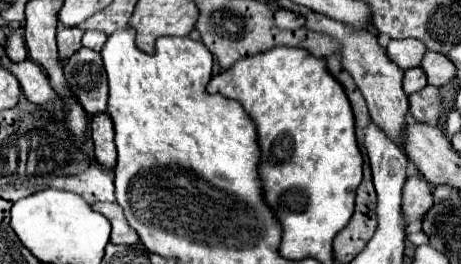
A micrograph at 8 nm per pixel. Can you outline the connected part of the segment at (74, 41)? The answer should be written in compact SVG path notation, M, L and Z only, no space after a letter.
M79 27L75 29L59 29L57 31L57 47L59 47L59 61L67 61L77 47L81 47L81 35L83 31Z

